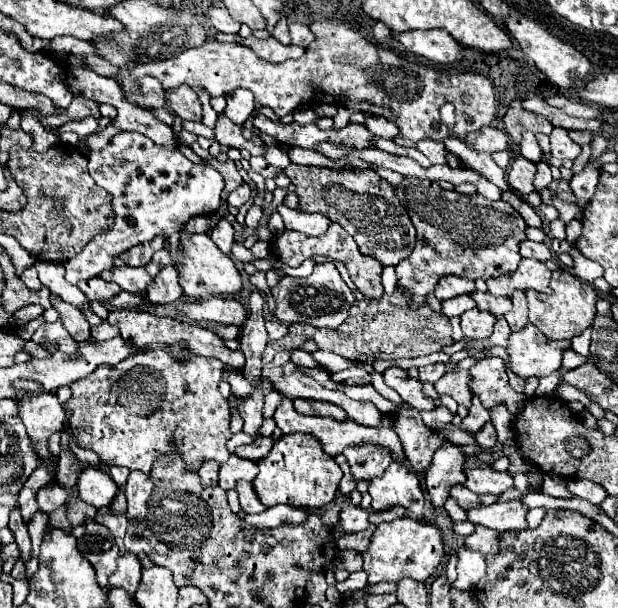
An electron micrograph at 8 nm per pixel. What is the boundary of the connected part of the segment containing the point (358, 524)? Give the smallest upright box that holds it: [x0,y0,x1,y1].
[334,506,368,538]

